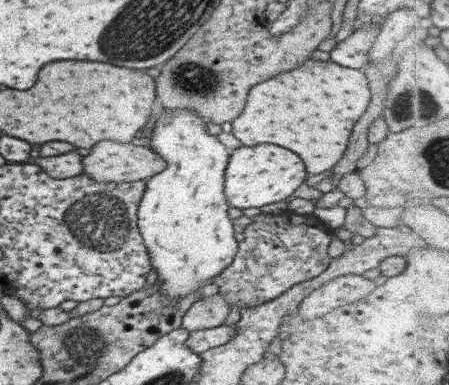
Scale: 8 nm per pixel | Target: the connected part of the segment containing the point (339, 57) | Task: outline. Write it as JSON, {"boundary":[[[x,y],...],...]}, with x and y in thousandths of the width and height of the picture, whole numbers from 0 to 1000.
{"boundary":[[[808,65],[786,78],[764,106],[746,112],[733,138],[737,158],[777,179],[813,171],[829,112],[844,91],[844,75],[840,65]]]}

